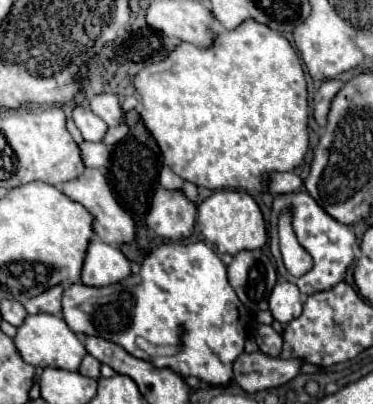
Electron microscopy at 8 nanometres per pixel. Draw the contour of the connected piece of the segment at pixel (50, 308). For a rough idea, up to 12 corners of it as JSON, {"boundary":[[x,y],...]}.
{"boundary":[[63,285],[25,303],[27,313],[61,313]]}

